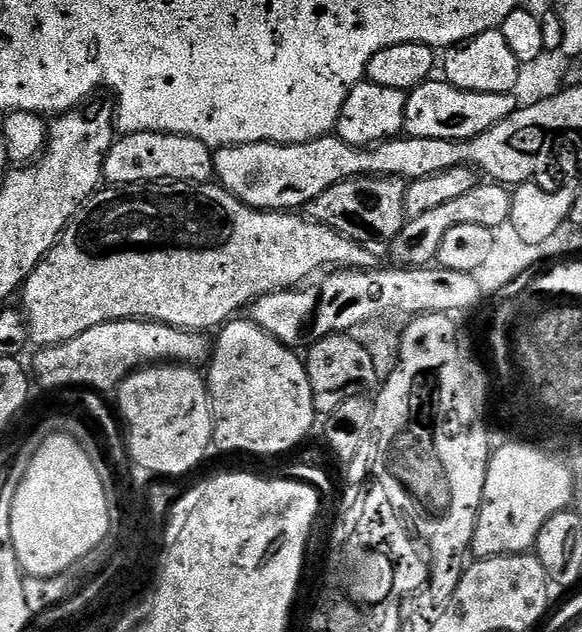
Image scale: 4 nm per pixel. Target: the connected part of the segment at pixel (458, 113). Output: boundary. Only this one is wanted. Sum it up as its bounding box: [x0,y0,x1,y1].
[403,78,517,142]

